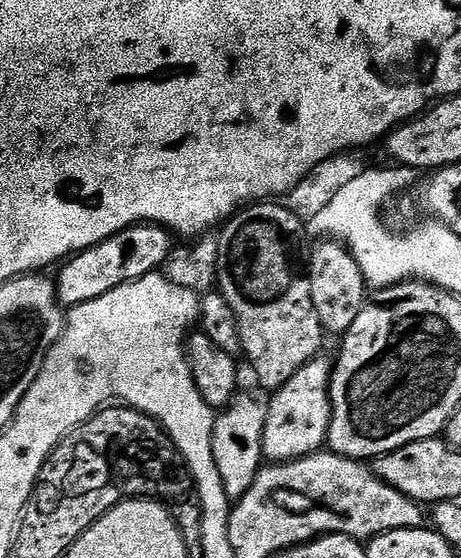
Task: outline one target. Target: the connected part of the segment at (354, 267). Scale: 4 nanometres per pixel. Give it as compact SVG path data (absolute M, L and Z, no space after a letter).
M320 242L306 260L306 275L310 282L310 302L314 302L314 314L318 314L318 322L325 333L343 337L344 333L354 326L354 318L358 318L358 310L362 310L366 299L366 285L359 262L350 254L350 250L339 242Z

